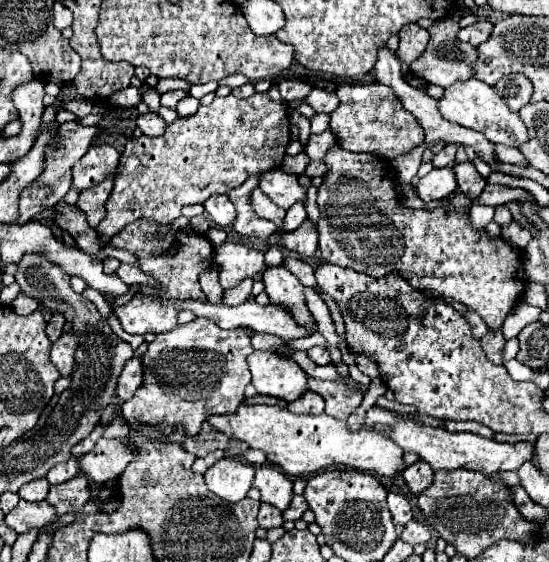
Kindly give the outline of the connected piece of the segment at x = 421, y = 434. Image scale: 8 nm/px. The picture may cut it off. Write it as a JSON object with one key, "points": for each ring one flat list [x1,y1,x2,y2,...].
{"points":[[383,407,369,409,369,413,365,417,365,425,375,425,375,423,389,425,387,435,405,453,415,451,417,455,421,455,421,459,427,461,433,467,433,471,463,467,463,469,479,471,479,473,485,473,485,475,493,475,497,471,517,471,523,461,533,459,533,445,531,443,499,443,499,441,485,439,485,437,473,435,473,433,449,433,441,427,419,425,411,419,411,415,407,415,405,419,399,419,393,411,387,411]]}

